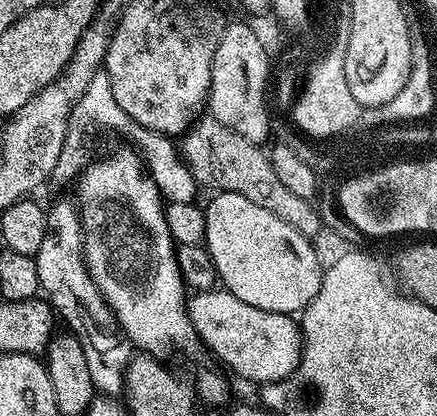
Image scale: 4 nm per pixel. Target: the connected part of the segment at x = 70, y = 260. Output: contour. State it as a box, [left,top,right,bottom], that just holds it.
[35,200,135,398]

